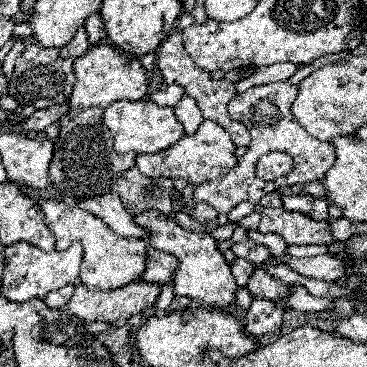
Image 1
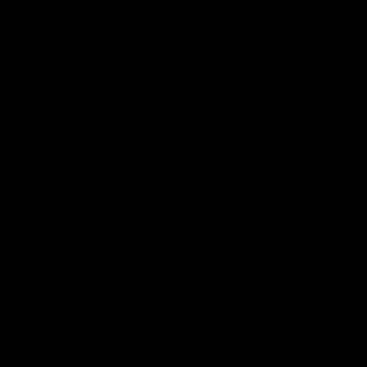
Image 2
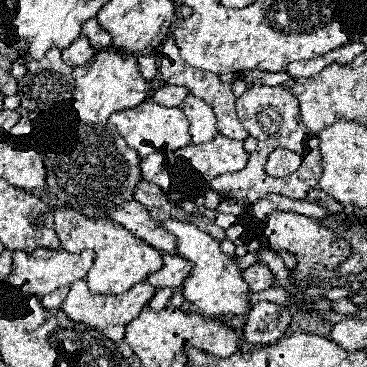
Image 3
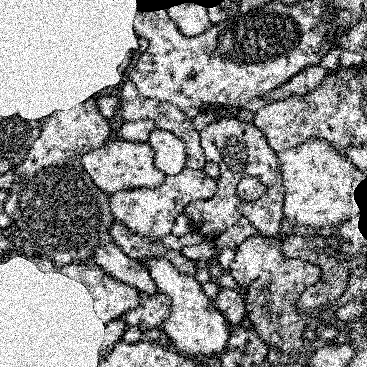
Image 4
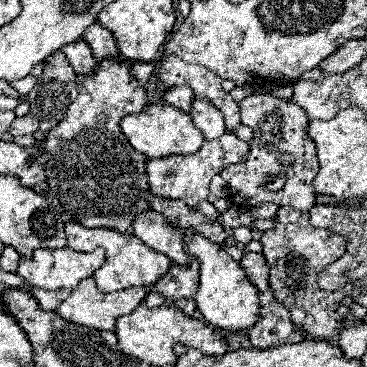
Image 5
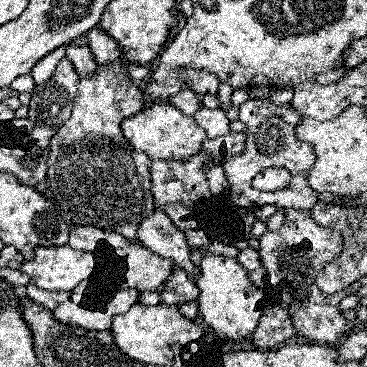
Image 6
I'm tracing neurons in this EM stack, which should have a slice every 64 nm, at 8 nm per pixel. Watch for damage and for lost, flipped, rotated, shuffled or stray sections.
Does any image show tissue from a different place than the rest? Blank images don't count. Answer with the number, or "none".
none

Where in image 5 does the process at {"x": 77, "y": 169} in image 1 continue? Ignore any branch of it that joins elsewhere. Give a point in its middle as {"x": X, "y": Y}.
{"x": 101, "y": 181}

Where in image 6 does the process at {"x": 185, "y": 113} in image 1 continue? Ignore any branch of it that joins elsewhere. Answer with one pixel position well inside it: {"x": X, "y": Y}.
{"x": 215, "y": 122}

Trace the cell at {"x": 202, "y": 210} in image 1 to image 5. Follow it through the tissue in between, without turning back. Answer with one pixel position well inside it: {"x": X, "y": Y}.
{"x": 184, "y": 178}

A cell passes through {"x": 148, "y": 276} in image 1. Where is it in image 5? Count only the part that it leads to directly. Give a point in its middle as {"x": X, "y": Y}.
{"x": 181, "y": 282}

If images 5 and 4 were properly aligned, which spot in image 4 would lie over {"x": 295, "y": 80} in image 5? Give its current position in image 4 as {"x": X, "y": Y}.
{"x": 257, "y": 108}

